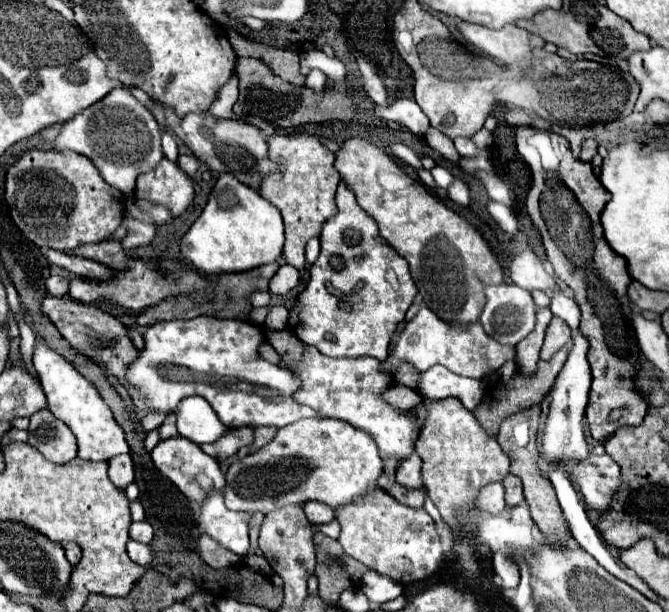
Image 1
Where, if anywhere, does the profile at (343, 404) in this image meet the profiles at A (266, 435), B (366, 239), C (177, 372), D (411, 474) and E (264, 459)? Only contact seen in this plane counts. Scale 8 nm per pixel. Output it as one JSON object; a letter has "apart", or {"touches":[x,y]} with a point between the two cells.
{"A":"apart","B":{"touches":[343,356]},"C":{"touches":[299,390]},"D":{"touches":[399,462]},"E":{"touches":[362,430]}}

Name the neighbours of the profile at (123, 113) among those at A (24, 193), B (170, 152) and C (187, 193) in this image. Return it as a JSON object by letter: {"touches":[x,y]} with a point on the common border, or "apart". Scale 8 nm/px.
{"A":{"touches":[94,166]},"B":{"touches":[161,143]},"C":{"touches":[144,173]}}

